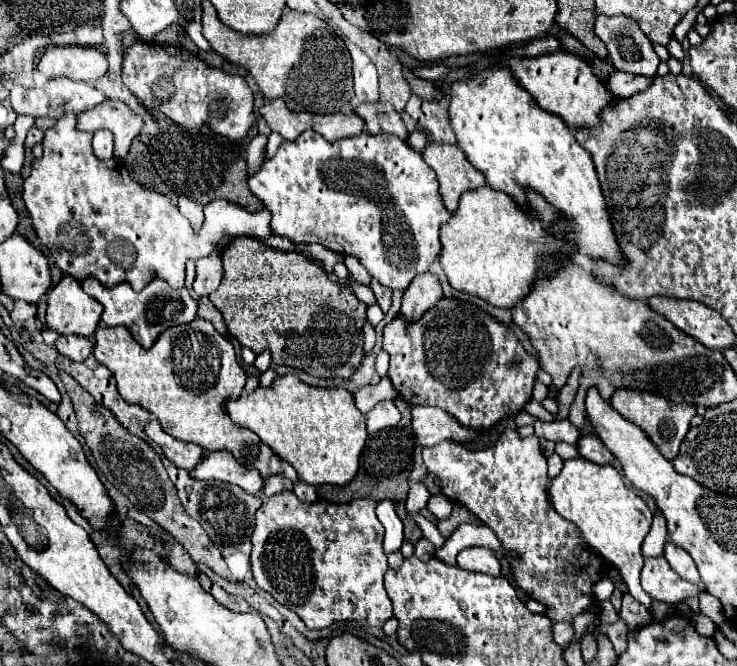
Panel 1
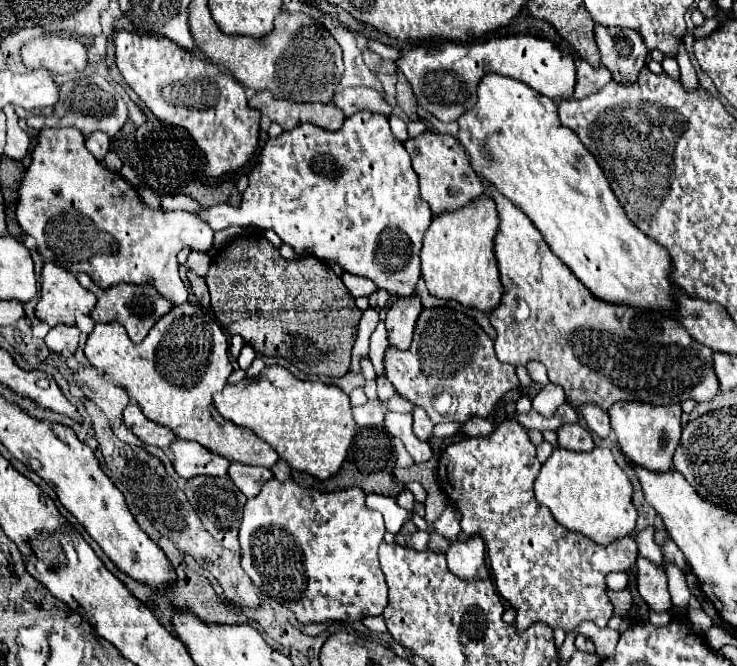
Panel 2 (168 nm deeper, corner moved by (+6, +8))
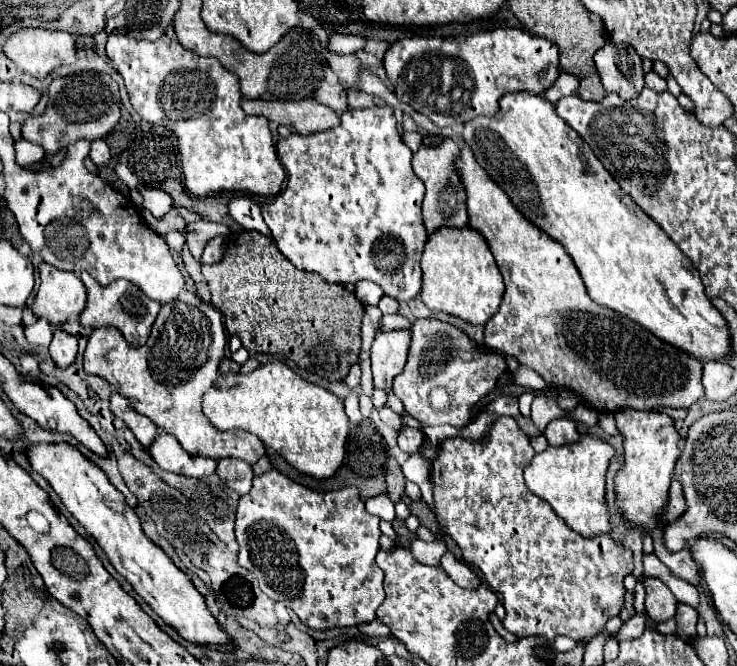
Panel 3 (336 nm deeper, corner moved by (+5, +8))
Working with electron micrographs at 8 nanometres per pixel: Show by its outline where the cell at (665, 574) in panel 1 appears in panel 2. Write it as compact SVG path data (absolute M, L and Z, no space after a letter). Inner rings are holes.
M638 557L638 591L648 607L656 613L672 609L670 593L668 593L668 579L662 567L656 567L644 557Z

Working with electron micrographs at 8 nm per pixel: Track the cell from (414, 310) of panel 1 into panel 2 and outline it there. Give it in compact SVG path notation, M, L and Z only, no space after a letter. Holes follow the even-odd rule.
M404 297L396 299L394 305L386 313L386 331L388 331L388 345L406 349L412 343L412 329L422 313L422 305L418 297Z

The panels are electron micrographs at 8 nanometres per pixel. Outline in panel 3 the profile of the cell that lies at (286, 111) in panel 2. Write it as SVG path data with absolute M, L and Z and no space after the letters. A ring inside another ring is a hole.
M243 99L241 103L243 111L247 115L263 115L269 121L277 121L279 125L285 125L297 133L315 133L315 131L325 131L325 129L333 129L337 127L339 115L313 101L313 99L305 99L305 101L289 101L289 103L281 103L281 101L261 101L261 99Z

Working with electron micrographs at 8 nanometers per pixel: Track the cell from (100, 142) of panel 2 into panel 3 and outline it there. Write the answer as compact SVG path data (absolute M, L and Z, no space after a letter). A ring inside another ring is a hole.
M95 139L95 141L91 143L91 153L89 153L89 157L91 157L91 161L93 161L95 165L105 165L105 163L109 161L109 157L111 157L107 143L105 143L103 139Z

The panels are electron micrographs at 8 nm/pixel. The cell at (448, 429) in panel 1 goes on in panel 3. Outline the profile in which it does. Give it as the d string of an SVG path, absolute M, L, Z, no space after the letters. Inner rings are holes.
M405 427L399 437L397 437L397 443L401 449L405 449L409 455L411 453L417 453L417 449L423 445L425 441L425 435L421 429L413 429L413 427Z

